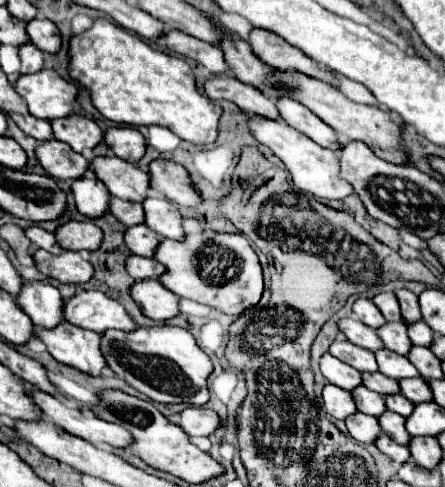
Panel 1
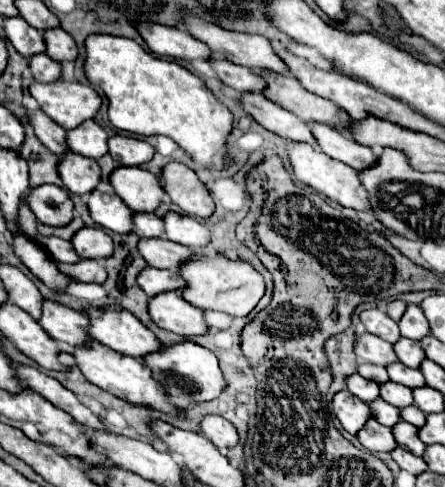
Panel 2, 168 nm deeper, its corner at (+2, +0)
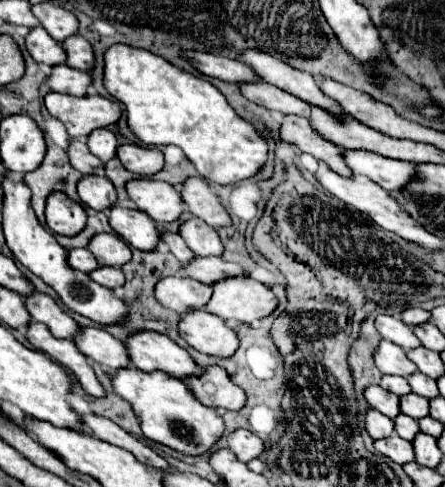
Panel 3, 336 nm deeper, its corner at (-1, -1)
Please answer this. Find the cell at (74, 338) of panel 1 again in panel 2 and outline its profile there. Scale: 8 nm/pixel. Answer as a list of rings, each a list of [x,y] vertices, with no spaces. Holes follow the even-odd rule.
[[[92,340],[92,346],[76,346],[72,356],[74,356],[76,366],[80,368],[82,376],[88,382],[108,390],[110,394],[114,394],[118,398],[124,398],[128,402],[134,402],[134,404],[152,406],[152,408],[162,410],[162,412],[176,412],[178,410],[178,406],[172,404],[168,400],[168,396],[164,394],[164,390],[152,380],[150,370],[142,362],[138,362],[136,358],[128,358],[124,354],[116,354],[114,350],[110,350],[108,346],[96,342],[96,340]]]

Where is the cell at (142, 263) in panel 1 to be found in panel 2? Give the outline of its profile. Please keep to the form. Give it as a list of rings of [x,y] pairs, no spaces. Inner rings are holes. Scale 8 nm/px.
[[[146,266],[140,272],[138,284],[152,298],[166,290],[180,290],[184,286],[184,280],[180,278],[180,274],[176,270],[156,270],[152,266]]]

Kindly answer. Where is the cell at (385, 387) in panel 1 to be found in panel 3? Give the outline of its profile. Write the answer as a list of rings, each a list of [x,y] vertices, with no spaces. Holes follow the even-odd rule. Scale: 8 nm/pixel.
[[[409,393],[401,397],[401,411],[413,419],[423,419],[429,415],[429,401],[421,395]]]

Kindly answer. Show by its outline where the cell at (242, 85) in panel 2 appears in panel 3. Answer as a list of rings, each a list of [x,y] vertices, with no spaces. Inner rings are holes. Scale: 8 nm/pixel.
[[[245,83],[245,85],[241,85],[241,91],[249,101],[263,105],[267,109],[273,109],[273,111],[279,111],[285,115],[299,115],[299,117],[307,117],[307,119],[311,117],[311,105],[309,103],[301,101],[299,97],[295,97],[291,93],[281,91],[275,85]]]

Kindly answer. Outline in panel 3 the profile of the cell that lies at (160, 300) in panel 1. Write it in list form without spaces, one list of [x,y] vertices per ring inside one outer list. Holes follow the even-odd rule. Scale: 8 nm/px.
[[[189,311],[183,315],[179,333],[191,347],[205,355],[227,359],[239,349],[237,333],[227,327],[221,317],[215,317],[207,311]]]

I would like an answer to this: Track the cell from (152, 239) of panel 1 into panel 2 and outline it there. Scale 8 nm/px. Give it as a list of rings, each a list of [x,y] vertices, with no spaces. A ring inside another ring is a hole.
[[[140,238],[138,250],[150,266],[170,270],[176,270],[184,260],[188,260],[194,254],[190,248],[164,238]]]

